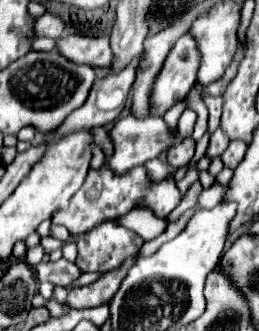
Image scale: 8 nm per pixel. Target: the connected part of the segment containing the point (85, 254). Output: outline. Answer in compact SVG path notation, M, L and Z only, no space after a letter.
M118 220L100 222L100 226L94 226L88 234L76 236L76 264L82 272L104 274L120 266L124 258L132 258L142 244L144 240L136 232L120 226Z

